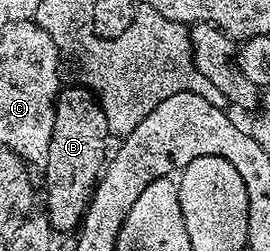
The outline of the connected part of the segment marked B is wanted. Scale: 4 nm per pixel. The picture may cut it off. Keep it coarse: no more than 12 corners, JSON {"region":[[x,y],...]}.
{"region":[[62,86],[43,164],[54,232],[80,228],[106,166],[107,117]]}

